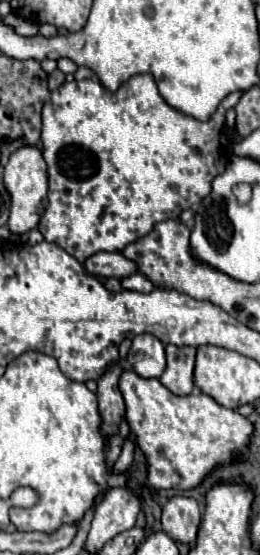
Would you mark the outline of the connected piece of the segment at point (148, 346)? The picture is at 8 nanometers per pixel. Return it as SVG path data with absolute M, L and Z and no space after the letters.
M150 333L136 335L132 339L128 361L140 377L160 377L166 367L166 355L164 355L162 341Z

